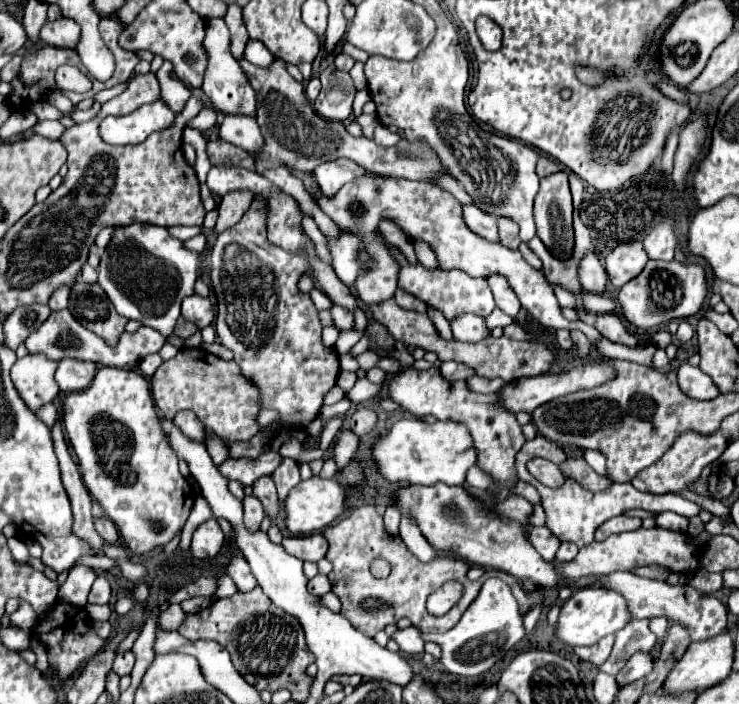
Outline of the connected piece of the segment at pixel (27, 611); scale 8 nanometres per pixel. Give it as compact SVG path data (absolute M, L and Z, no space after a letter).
M20 602L20 610L10 616L10 624L12 624L14 628L26 632L26 634L32 632L32 628L36 626L36 622L38 622L36 612L30 608L30 604L24 604L24 602Z

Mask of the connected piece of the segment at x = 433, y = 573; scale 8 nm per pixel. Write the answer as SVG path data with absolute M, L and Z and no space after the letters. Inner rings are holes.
M366 504L356 508L350 516L338 520L334 526L326 528L324 538L328 540L326 558L332 562L332 572L328 580L332 592L340 598L340 614L364 636L374 638L376 632L384 630L388 624L396 624L400 618L408 618L420 632L448 632L454 628L470 602L478 596L482 582L468 580L468 564L452 556L436 556L432 562L420 562L402 542L400 536L388 536L382 516L374 506ZM382 556L392 564L392 574L388 578L374 578L370 574L372 558ZM446 580L460 580L464 584L462 600L444 616L436 618L426 612L426 598Z

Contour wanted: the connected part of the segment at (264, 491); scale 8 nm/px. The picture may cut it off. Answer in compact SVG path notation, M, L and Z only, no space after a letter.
M262 476L262 480L258 480L258 484L254 484L254 496L260 498L260 502L270 518L276 518L280 514L280 500L278 500L276 486L270 476Z

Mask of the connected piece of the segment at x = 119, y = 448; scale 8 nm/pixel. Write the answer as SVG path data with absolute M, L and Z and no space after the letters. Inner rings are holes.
M100 368L90 388L68 394L62 406L62 422L74 454L78 456L82 480L92 498L100 502L104 516L108 516L118 526L122 542L132 554L146 554L156 546L166 546L172 538L176 538L182 532L196 500L196 492L192 492L192 486L178 470L178 458L174 452L170 452L170 448L166 448L166 440L162 440L162 434L158 432L158 420L154 420L154 416L158 414L150 394L148 378L138 370L122 368Z

